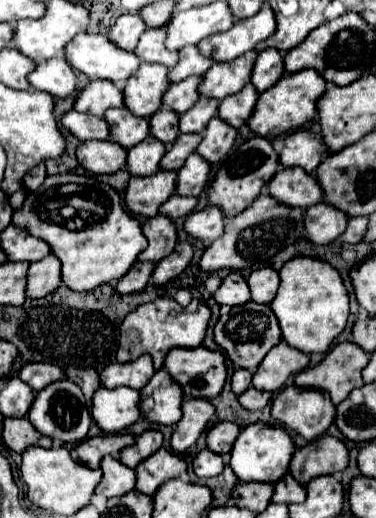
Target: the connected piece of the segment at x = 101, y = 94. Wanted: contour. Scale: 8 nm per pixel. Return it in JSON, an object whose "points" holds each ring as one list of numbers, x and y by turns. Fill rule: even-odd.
{"points":[[93,80,83,90,79,90,75,110,101,118,109,108,123,108,123,90,113,82]]}

